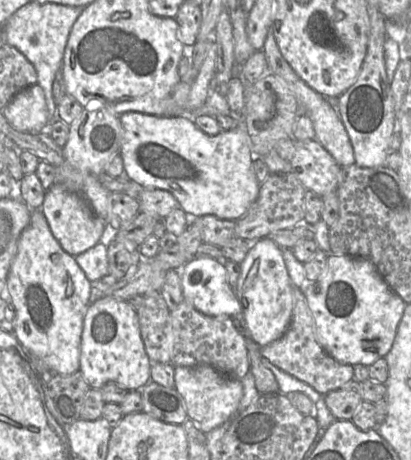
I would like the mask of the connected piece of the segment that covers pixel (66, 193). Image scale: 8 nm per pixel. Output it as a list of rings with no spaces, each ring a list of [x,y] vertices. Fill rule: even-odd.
[[[53,183],[46,190],[41,206],[49,228],[61,247],[75,257],[97,245],[105,233],[105,222],[93,211],[89,202],[80,194],[71,192],[64,185]]]

